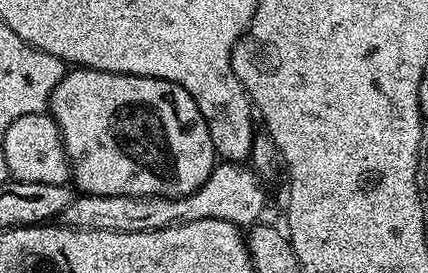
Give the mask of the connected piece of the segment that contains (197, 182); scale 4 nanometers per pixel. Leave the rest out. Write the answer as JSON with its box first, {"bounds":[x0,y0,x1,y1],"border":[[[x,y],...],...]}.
{"bounds":[50,66,218,199],"border":[[[73,66],[71,69],[65,70],[62,81],[58,81],[58,85],[54,89],[50,100],[50,114],[52,120],[58,125],[64,148],[68,154],[71,182],[77,192],[85,195],[129,195],[130,197],[157,195],[167,199],[176,199],[179,195],[194,193],[194,189],[201,187],[206,181],[206,177],[210,177],[213,167],[218,162],[216,150],[210,141],[210,129],[206,125],[202,113],[198,113],[198,105],[194,105],[194,97],[190,97],[190,93],[186,93],[186,89],[182,89],[182,85],[178,85],[174,81],[166,81],[149,75],[110,73],[89,67]]]}

